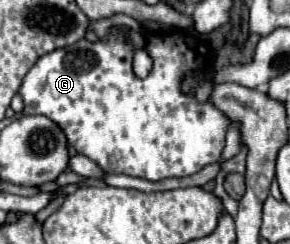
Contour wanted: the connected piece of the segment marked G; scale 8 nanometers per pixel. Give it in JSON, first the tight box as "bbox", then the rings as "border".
{"bbox":[20,29,230,181],"border":[[[182,29],[154,31],[148,33],[144,40],[145,50],[152,57],[152,71],[146,79],[136,79],[132,71],[132,45],[118,31],[112,31],[112,37],[96,43],[76,41],[74,45],[42,55],[26,73],[20,87],[24,113],[46,115],[58,123],[66,133],[70,147],[74,147],[80,155],[90,157],[106,173],[124,173],[148,181],[194,175],[202,167],[220,159],[226,129],[230,125],[228,117],[216,109],[214,103],[198,103],[196,97],[182,91],[182,83],[188,75],[198,75],[210,67],[212,51],[200,37]]]}

